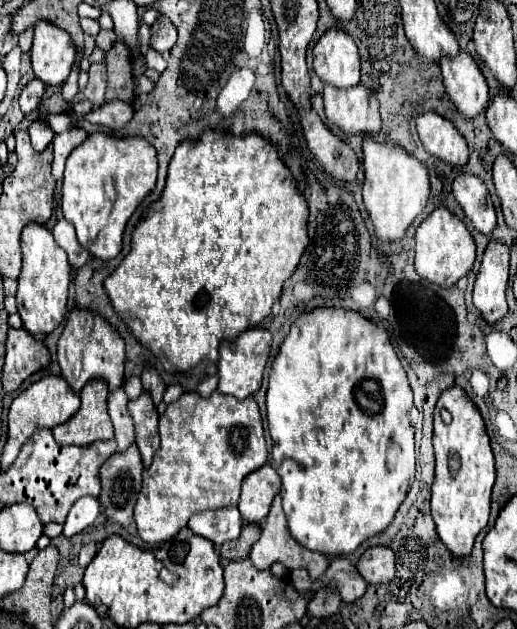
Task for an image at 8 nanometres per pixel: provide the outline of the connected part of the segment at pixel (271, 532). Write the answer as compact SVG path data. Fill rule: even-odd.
M280 496L274 498L272 508L270 508L270 514L268 514L266 520L260 524L260 528L262 528L262 536L260 536L260 540L252 546L252 552L250 552L250 560L252 560L254 566L258 566L260 570L266 570L266 568L270 568L274 562L282 562L288 570L306 568L306 570L310 572L312 580L318 580L318 578L326 572L328 562L330 562L330 560L326 558L326 554L310 552L308 548L300 546L300 544L292 538L292 534L290 534L290 530L288 530L288 524L286 524L286 516L284 516L284 510L282 510L282 498L280 498Z

